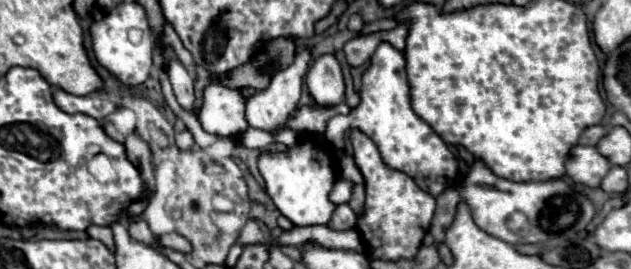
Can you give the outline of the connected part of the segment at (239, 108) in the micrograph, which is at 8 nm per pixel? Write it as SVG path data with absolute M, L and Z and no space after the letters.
M210 84L204 90L204 106L200 110L202 128L218 136L236 136L248 128L244 118L244 96L222 84Z

